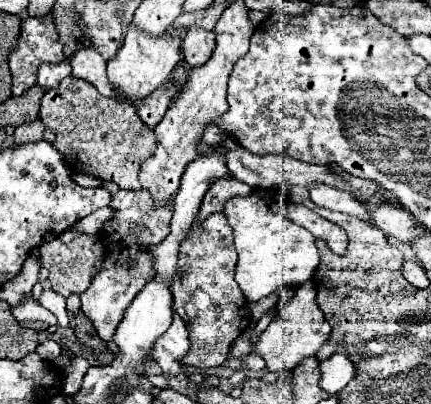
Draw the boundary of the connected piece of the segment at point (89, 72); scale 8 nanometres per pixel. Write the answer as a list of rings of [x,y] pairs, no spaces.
[[[93,48],[77,50],[75,54],[71,54],[69,64],[71,64],[71,76],[91,82],[101,96],[115,98],[115,90],[111,90],[111,84],[105,74],[107,62]]]

